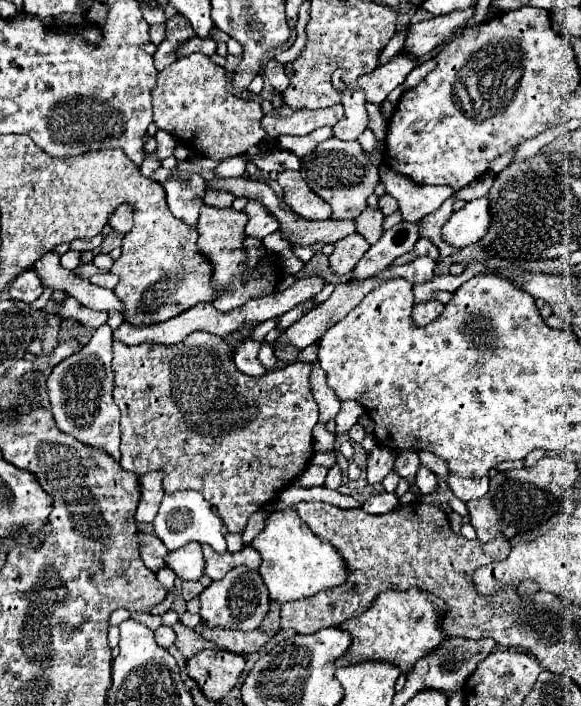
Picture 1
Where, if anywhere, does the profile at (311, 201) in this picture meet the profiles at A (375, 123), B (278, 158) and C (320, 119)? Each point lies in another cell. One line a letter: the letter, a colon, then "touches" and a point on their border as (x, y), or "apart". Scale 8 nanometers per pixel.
A: apart
B: touches (289, 169)
C: apart

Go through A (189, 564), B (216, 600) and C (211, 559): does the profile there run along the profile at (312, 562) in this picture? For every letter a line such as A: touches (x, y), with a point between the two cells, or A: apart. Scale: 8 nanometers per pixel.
A: apart
B: touches (264, 585)
C: touches (258, 556)

